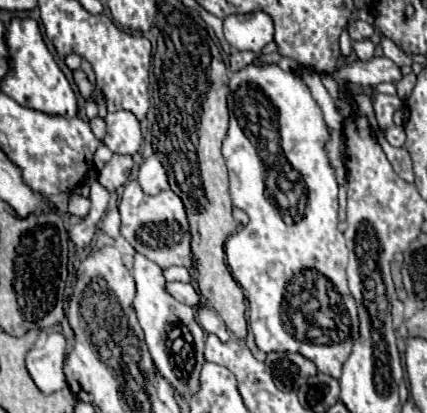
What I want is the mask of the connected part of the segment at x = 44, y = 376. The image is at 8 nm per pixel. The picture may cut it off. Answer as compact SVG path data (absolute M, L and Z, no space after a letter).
M49 333L39 341L27 357L27 371L35 385L43 393L51 393L51 387L65 387L63 375L65 363L65 337L61 333Z

